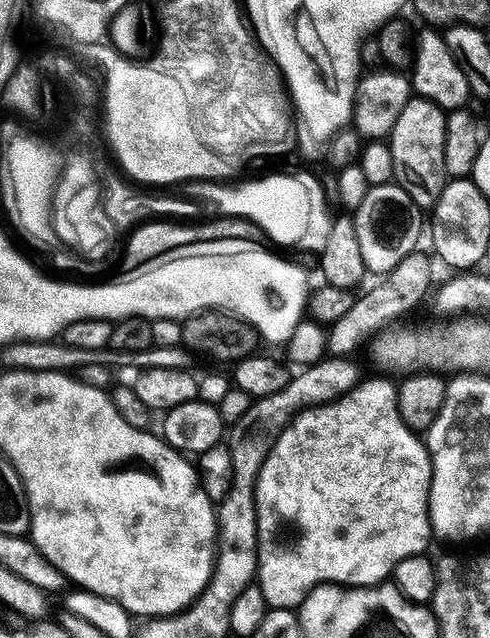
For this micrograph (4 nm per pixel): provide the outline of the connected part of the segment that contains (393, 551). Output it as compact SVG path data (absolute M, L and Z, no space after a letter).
M376 376L380 378L372 378L361 381L350 392L346 392L337 402L327 402L321 406L312 406L308 410L296 415L292 422L278 436L278 440L273 444L272 451L266 456L266 460L262 464L262 468L256 477L256 576L255 581L260 587L262 596L266 600L268 607L274 610L296 610L306 600L308 593L315 586L323 586L325 584L335 584L337 586L378 586L391 575L392 569L398 564L398 560L406 560L406 556L414 556L415 554L423 554L429 548L428 541L433 541L432 521L428 515L428 493L430 492L430 484L432 483L432 458L428 454L427 445L422 441L421 435L417 431L411 430L402 420L402 416L398 412L398 400L396 399L396 386L388 383L384 376Z

